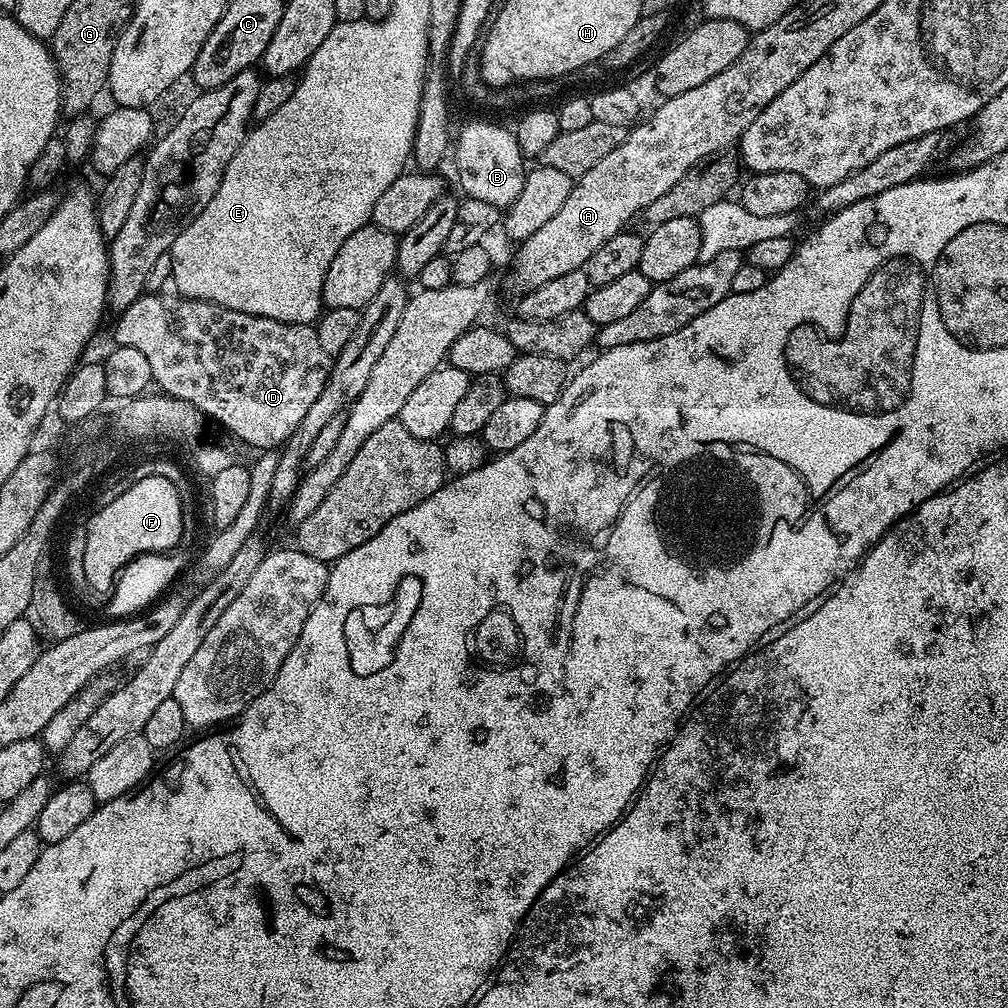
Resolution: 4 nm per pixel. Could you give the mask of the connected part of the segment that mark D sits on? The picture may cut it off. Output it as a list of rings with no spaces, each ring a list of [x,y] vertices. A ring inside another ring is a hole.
[[[145,294],[136,299],[124,312],[119,313],[116,319],[116,340],[115,343],[122,347],[137,349],[143,353],[147,361],[150,362],[150,374],[152,384],[165,396],[173,396],[190,406],[194,406],[205,417],[217,420],[228,432],[233,432],[244,444],[249,444],[255,450],[276,450],[284,445],[298,430],[298,422],[306,418],[306,413],[310,410],[310,405],[322,394],[322,386],[326,386],[326,378],[332,369],[333,357],[322,350],[322,345],[318,342],[318,334],[312,324],[283,324],[270,318],[262,318],[254,314],[242,314],[238,310],[223,308],[217,304],[211,304],[205,300],[190,300],[181,298],[179,295],[172,296],[151,296]]]

